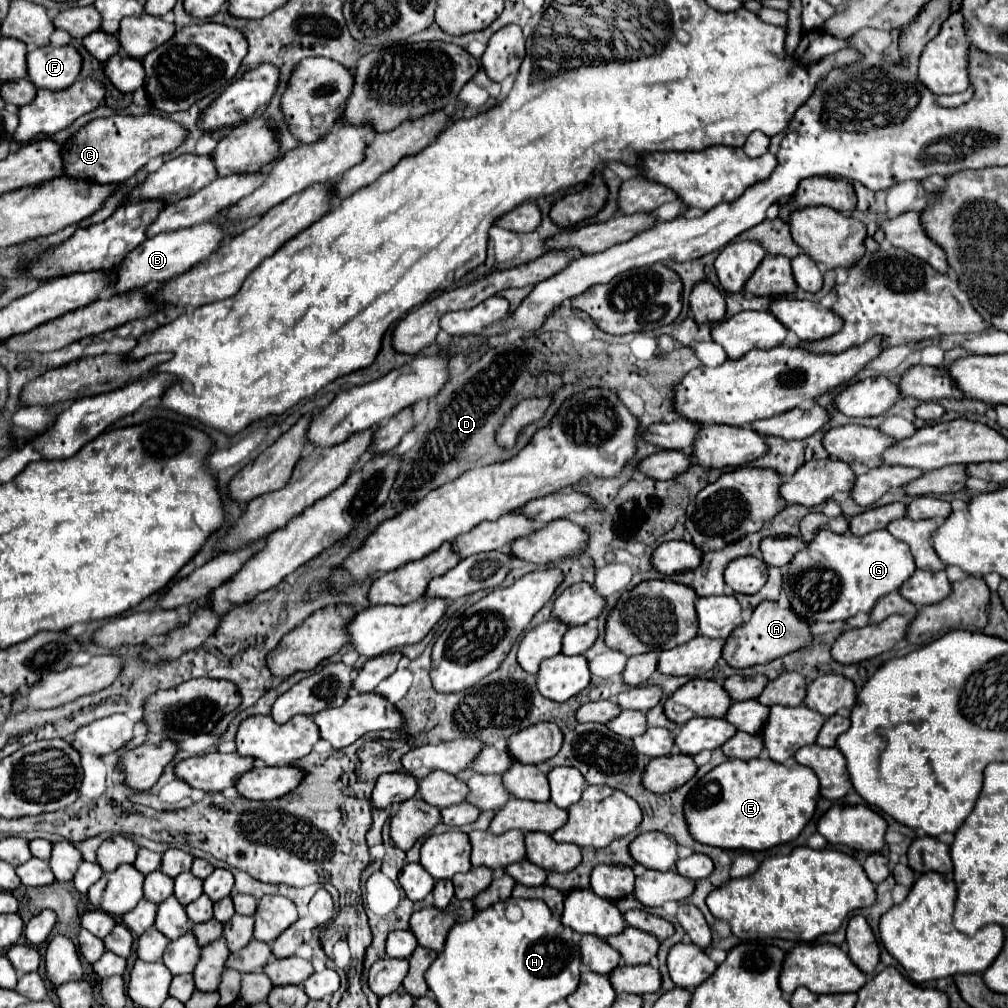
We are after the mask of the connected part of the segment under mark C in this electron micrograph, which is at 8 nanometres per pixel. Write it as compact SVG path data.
M113 114L109 118L97 118L83 126L65 146L63 164L65 174L73 178L87 178L99 184L119 184L131 178L151 158L173 152L187 138L187 128L157 116L157 114Z

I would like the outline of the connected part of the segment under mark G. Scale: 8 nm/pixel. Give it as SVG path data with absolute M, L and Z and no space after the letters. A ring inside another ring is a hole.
M821 530L815 542L809 542L805 550L795 554L789 570L783 574L783 588L791 608L807 622L839 622L859 612L871 612L881 596L899 590L913 572L915 562L909 546L887 530L869 532L865 536Z

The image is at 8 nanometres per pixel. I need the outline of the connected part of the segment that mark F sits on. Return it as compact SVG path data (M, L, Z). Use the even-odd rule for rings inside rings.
M39 46L27 54L29 80L37 88L63 90L71 86L83 66L83 58L73 46Z

